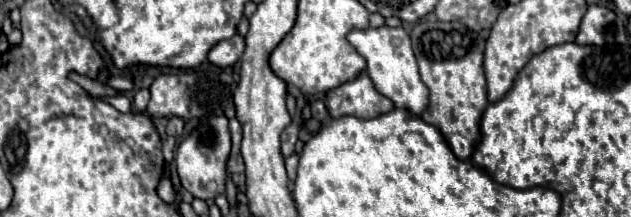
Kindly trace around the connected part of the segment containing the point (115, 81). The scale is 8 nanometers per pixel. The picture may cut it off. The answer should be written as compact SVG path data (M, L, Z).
M117 76L111 77L107 81L107 85L113 87L117 91L127 91L133 89L133 80L132 78Z

